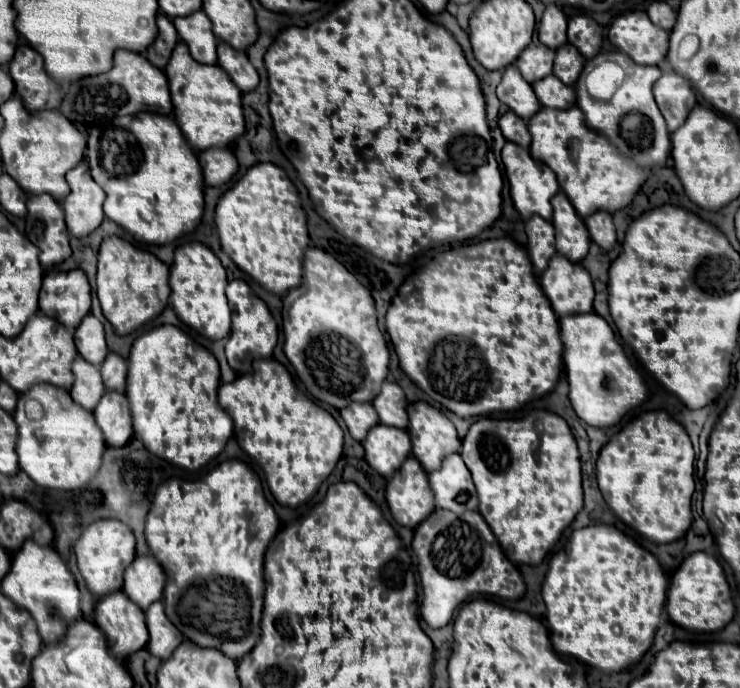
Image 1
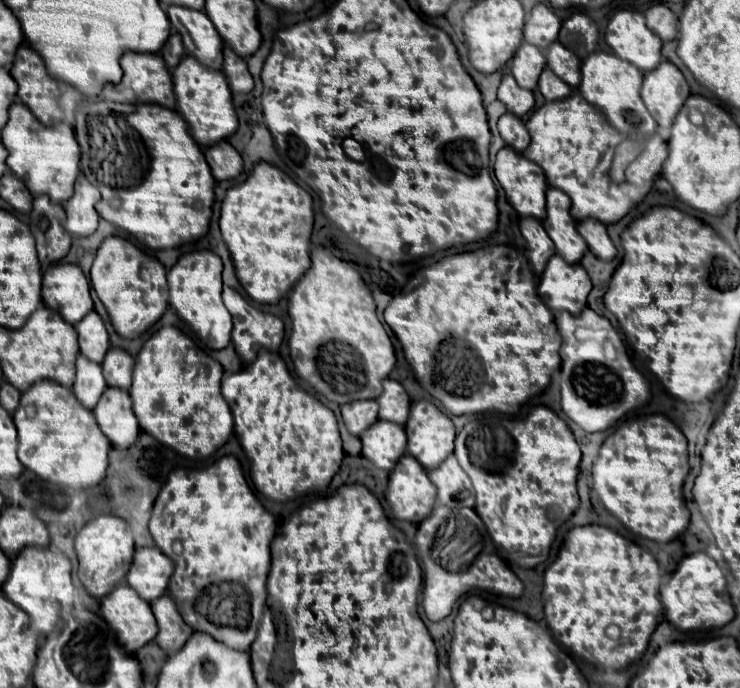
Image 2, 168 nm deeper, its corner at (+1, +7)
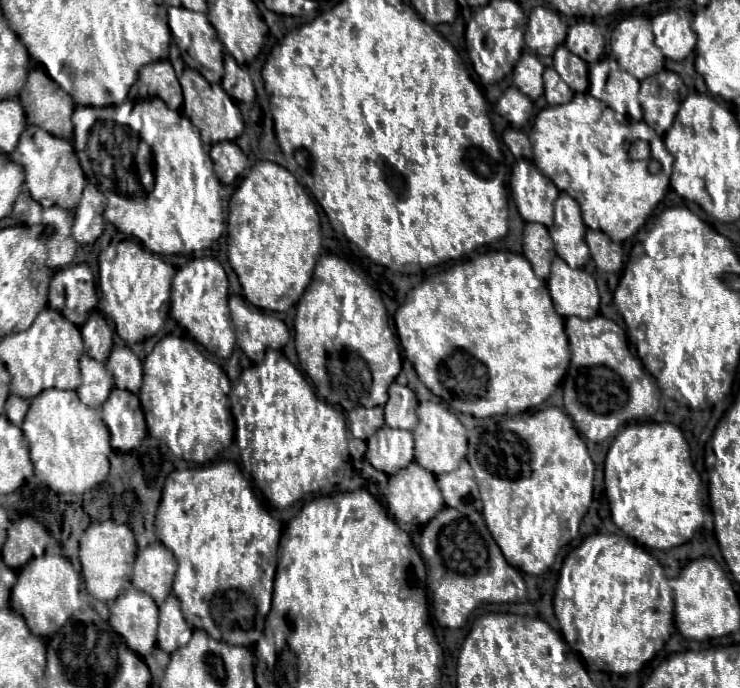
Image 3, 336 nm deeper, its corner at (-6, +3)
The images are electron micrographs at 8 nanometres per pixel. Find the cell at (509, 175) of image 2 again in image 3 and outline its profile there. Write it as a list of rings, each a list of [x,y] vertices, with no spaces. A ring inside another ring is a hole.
[[[517,160],[511,176],[511,196],[527,222],[539,222],[547,228],[553,226],[553,202],[559,190],[531,160]]]

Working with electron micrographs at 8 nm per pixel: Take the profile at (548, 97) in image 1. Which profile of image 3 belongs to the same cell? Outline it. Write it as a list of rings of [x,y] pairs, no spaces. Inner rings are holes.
[[[545,68],[543,82],[545,82],[545,98],[551,106],[567,104],[573,98],[573,90],[559,78],[559,74],[553,68]]]

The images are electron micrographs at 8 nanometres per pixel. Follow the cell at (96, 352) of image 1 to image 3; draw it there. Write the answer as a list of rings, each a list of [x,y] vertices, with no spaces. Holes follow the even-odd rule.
[[[91,312],[87,322],[81,326],[83,338],[83,354],[95,358],[97,362],[105,362],[111,352],[111,336],[113,332],[107,326],[107,320],[101,312]]]

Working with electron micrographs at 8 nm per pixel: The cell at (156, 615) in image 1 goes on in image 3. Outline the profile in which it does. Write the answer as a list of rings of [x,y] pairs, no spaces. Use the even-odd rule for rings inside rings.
[[[169,594],[163,602],[159,602],[157,610],[159,610],[159,630],[157,630],[159,648],[165,652],[175,652],[177,648],[189,642],[193,630],[185,622],[179,610],[179,600],[173,594]]]

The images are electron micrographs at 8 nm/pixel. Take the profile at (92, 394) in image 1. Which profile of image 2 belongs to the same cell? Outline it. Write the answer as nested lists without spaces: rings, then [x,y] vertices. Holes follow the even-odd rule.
[[[82,354],[76,358],[76,382],[72,386],[72,392],[76,394],[76,398],[88,408],[92,410],[96,406],[96,402],[100,400],[100,394],[106,390],[106,382],[100,370],[100,364],[84,358]]]

